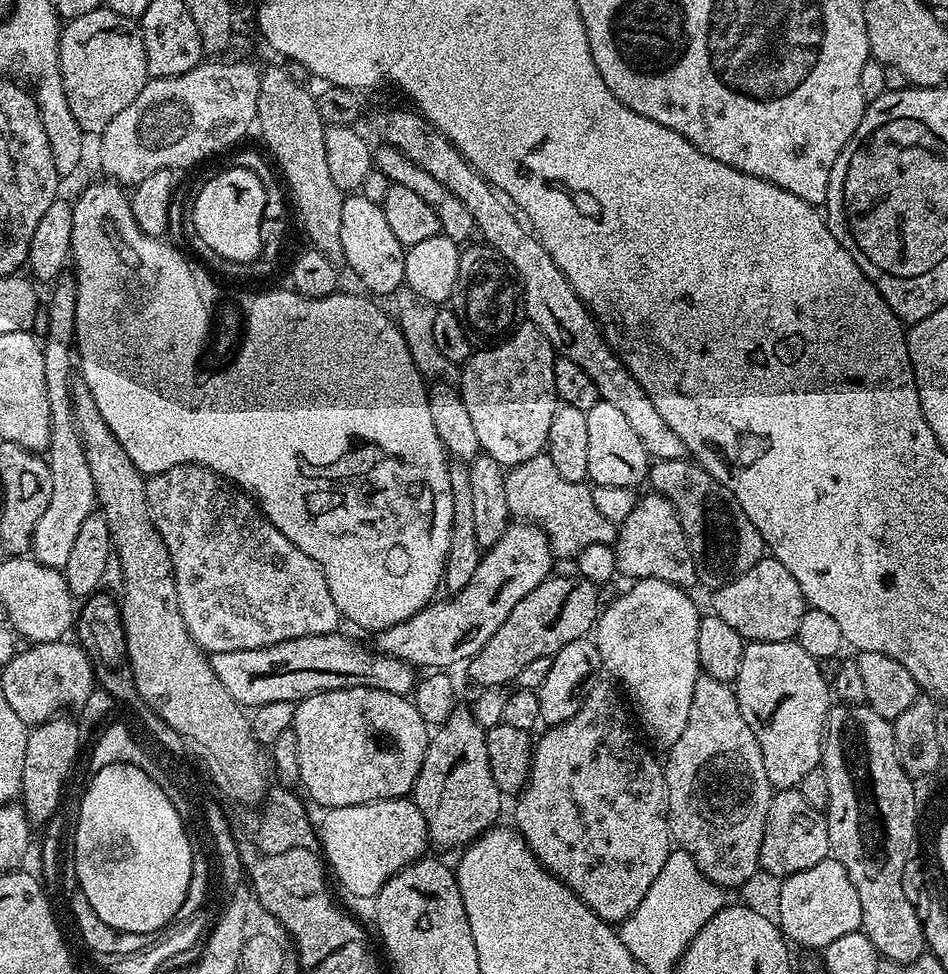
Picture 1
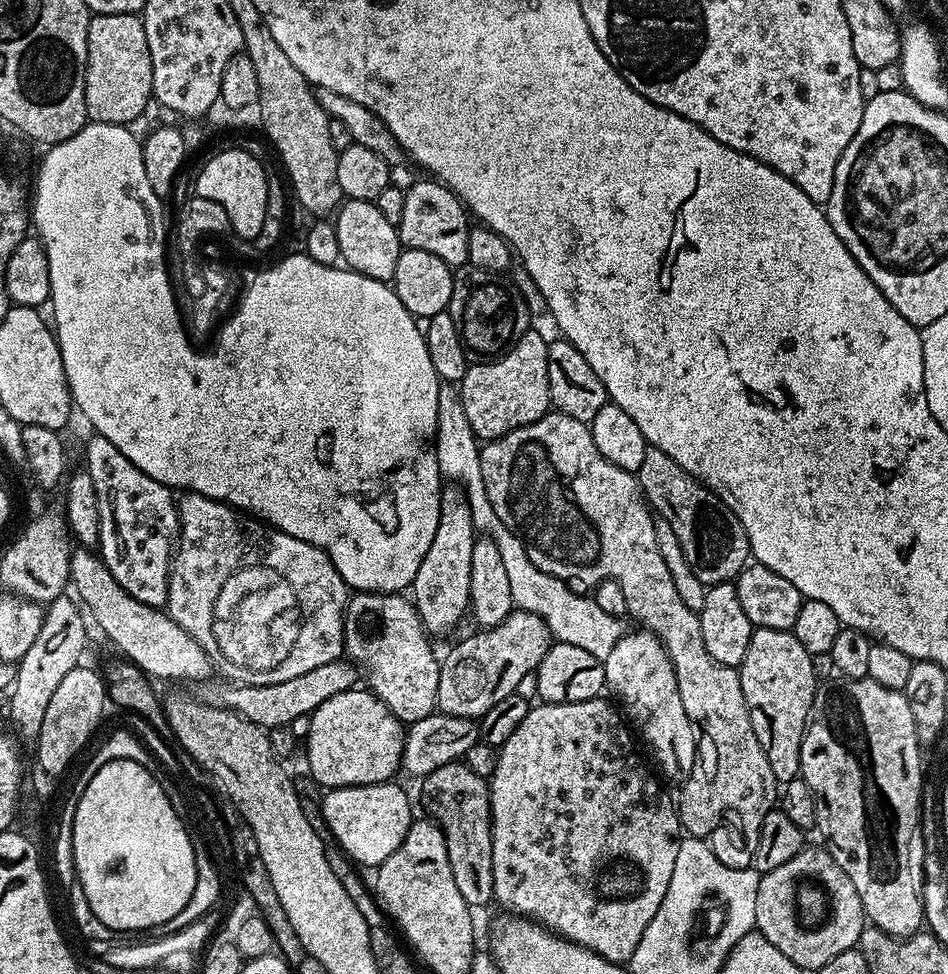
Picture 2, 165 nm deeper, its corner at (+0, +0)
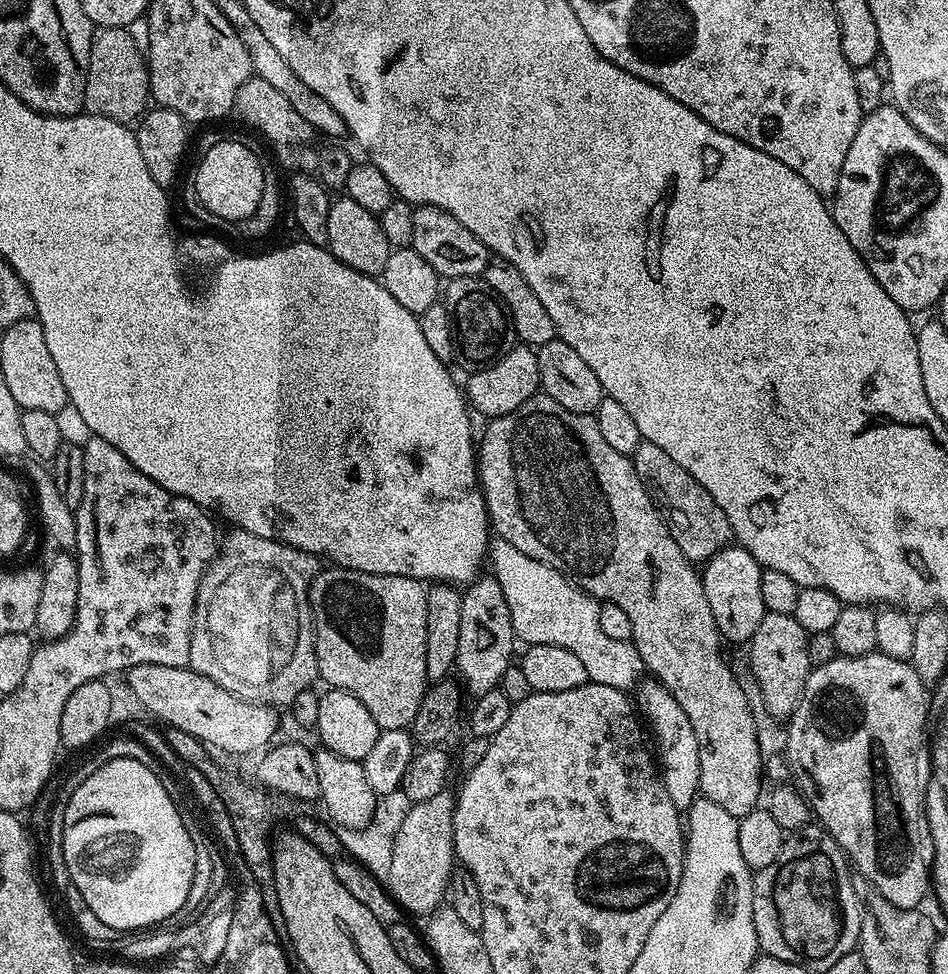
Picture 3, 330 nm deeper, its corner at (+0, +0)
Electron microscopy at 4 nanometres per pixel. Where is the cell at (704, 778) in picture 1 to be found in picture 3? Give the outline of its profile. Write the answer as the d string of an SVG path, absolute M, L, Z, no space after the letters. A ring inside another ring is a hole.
M543 394L530 397L525 404L518 406L518 410L510 414L491 417L485 424L488 425L484 428L484 437L481 440L479 437L478 440L478 483L484 494L484 505L488 508L488 519L495 535L499 539L510 542L510 546L518 546L522 554L551 568L559 568L577 588L587 592L589 596L599 598L601 601L609 600L622 606L622 610L626 610L630 622L634 622L631 643L635 644L645 669L668 688L670 694L674 694L678 706L682 706L682 710L686 710L686 718L690 718L690 726L700 743L700 792L703 799L722 806L722 810L737 818L753 811L761 803L762 756L760 760L760 736L756 733L756 720L752 717L748 696L744 693L743 686L736 681L731 666L724 661L724 656L720 653L722 637L716 628L714 614L710 614L710 602L706 602L706 590L701 573L685 558L682 550L678 550L678 542L670 538L670 530L664 525L660 511L653 504L650 494L644 488L644 483L638 478L631 459L618 454L618 450L613 450L607 444L606 438L602 438L602 430L598 430L595 415L574 414L563 406L558 406L554 398Z

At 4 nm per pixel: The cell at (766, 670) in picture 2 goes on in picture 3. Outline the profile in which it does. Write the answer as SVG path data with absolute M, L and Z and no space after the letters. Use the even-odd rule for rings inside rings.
M765 611L758 630L754 630L750 641L752 648L752 676L760 687L760 700L772 716L787 718L798 706L802 690L812 671L812 663L806 654L809 633L798 626L792 614L774 614Z

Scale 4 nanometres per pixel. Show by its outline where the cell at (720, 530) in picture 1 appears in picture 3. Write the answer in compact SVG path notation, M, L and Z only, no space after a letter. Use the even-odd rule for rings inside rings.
M641 439L630 459L638 478L644 483L653 504L660 511L664 525L670 530L670 538L678 542L678 550L682 550L689 562L696 566L703 565L714 554L729 547L733 539L732 527L722 506L718 506L718 502L710 498L707 490L691 474L682 470L682 466L678 466L678 462L674 462L674 458L670 458L670 454L662 450L662 446Z

